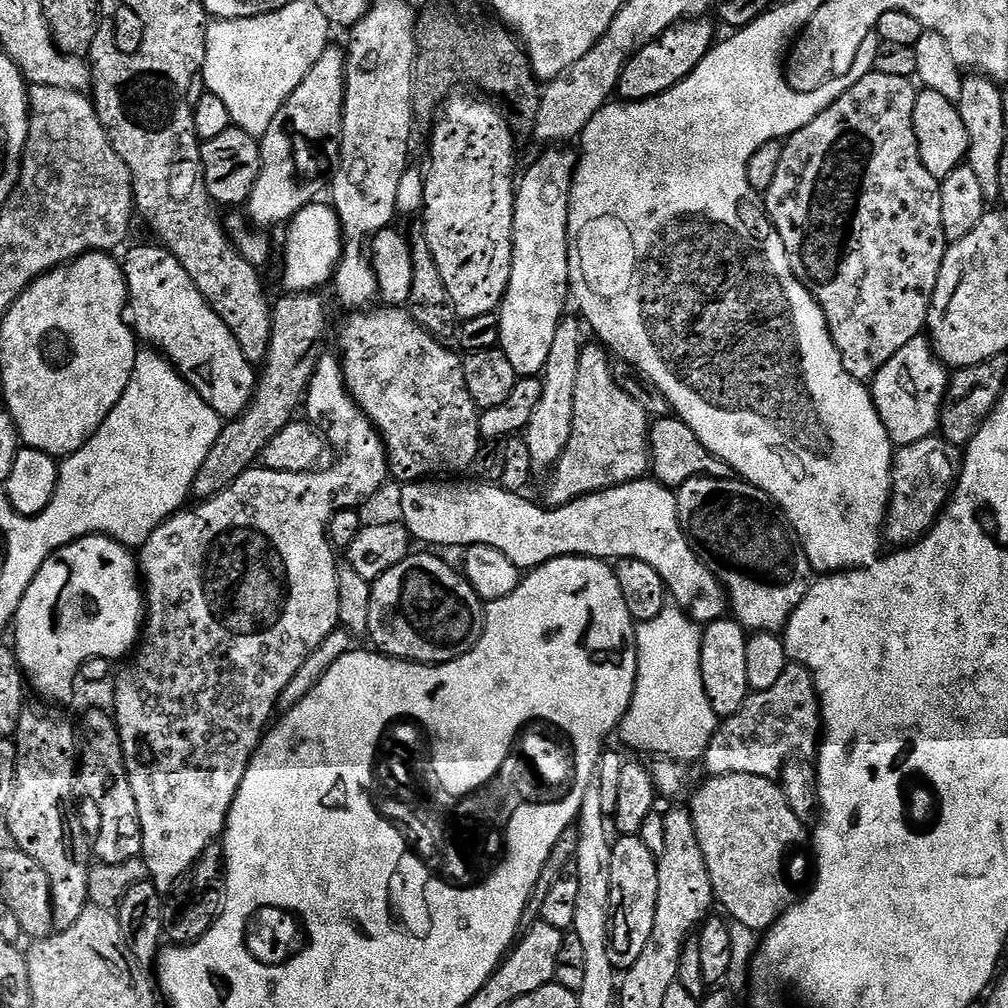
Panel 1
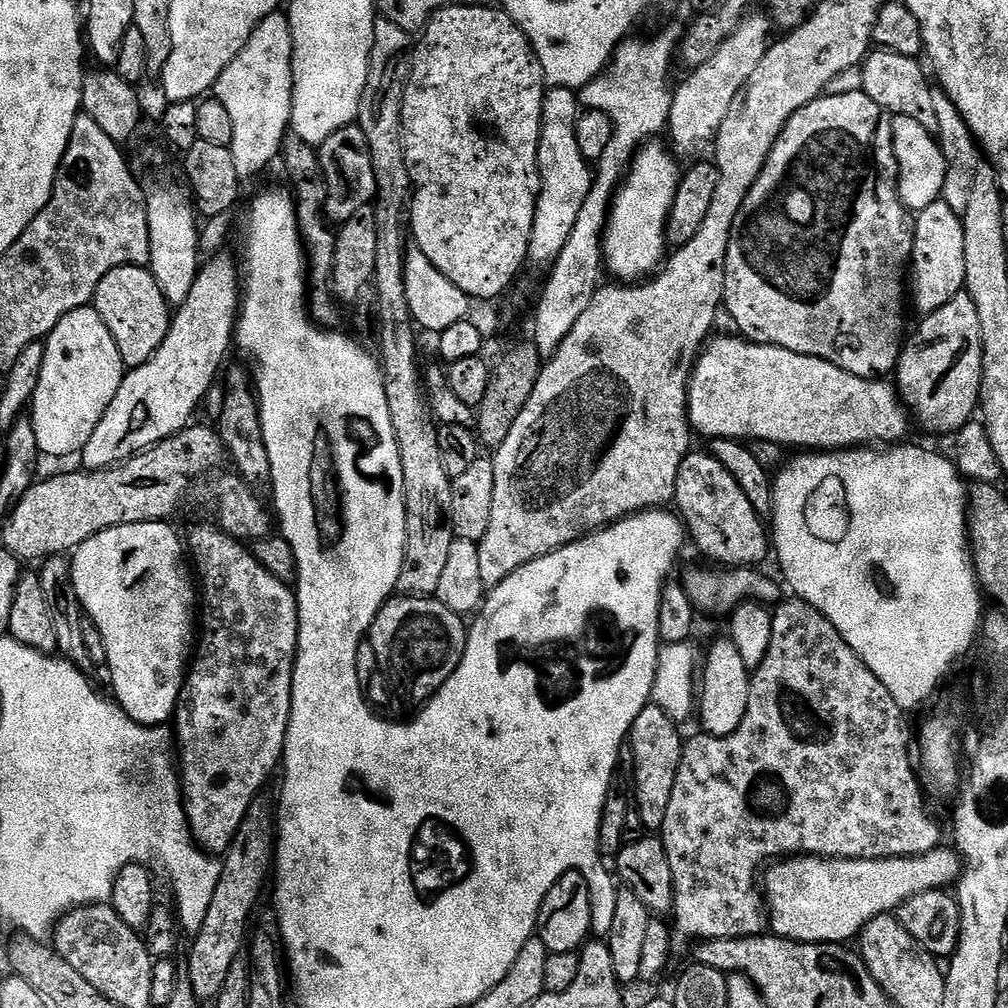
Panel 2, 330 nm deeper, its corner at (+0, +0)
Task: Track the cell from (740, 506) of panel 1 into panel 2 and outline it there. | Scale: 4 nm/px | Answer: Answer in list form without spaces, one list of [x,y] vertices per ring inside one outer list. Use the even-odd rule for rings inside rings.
[[[689,451],[684,457],[682,466],[678,470],[674,508],[678,513],[687,535],[700,547],[704,556],[717,560],[720,566],[760,566],[764,559],[770,556],[770,532],[765,521],[756,512],[755,506],[742,494],[742,486],[732,477],[730,470],[722,466],[707,451]]]

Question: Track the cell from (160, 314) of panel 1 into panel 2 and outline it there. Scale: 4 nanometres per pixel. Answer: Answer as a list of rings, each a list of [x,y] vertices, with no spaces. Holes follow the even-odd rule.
[[[139,264],[118,266],[110,270],[102,282],[94,285],[94,292],[96,312],[102,322],[106,322],[106,330],[114,334],[114,342],[118,346],[118,354],[122,354],[125,369],[131,370],[145,364],[156,353],[158,346],[162,346],[174,315],[162,290],[158,290],[154,274]]]

